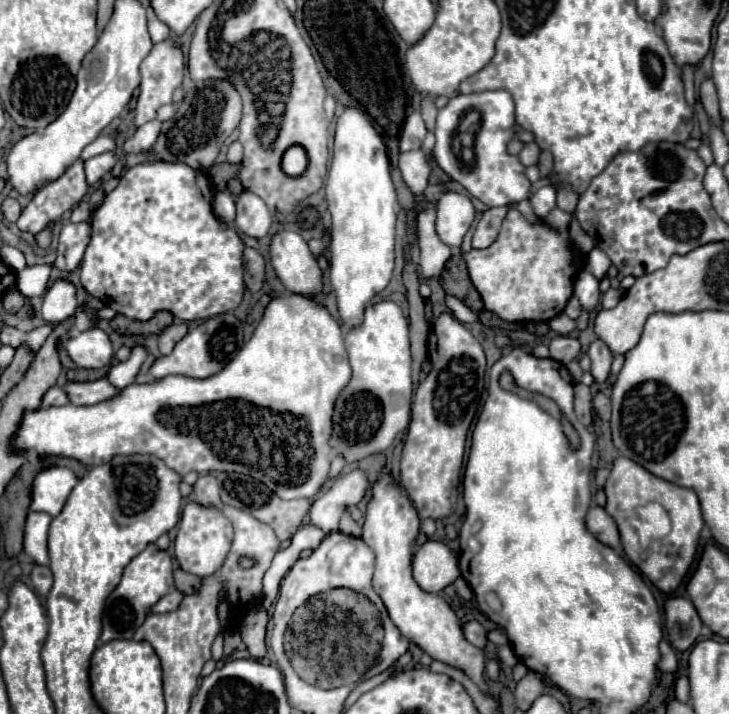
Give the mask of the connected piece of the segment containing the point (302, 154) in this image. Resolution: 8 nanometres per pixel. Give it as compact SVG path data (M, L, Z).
M292 145L282 157L282 171L286 175L298 177L306 171L306 165L308 165L308 157L306 157L306 151L300 145Z

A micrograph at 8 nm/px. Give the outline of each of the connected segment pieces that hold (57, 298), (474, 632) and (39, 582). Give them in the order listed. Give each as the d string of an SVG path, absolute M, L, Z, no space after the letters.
M56 281L44 295L42 315L48 323L60 323L78 309L76 287L68 281Z
M470 621L464 625L464 637L476 645L476 647L486 647L486 629L478 621Z
M36 565L36 567L32 569L30 579L32 579L32 585L34 585L34 589L36 589L36 593L38 593L40 597L46 597L46 595L50 593L52 583L54 583L54 581L52 581L52 571L50 571L50 567Z

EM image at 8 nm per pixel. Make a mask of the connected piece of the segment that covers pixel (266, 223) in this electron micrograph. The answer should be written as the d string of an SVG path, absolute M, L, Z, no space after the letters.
M242 191L236 199L236 229L242 235L260 239L264 235L268 235L270 227L272 227L272 213L268 211L266 203L250 193L250 191Z

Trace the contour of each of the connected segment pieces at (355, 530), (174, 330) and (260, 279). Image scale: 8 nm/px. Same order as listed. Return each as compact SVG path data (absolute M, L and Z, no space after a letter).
M346 509L346 513L342 515L340 519L340 531L346 533L346 535L354 535L354 537L360 537L362 535L362 529L356 525L356 521L350 517L350 509Z
M172 323L166 329L162 329L162 333L158 335L158 347L160 347L160 355L168 355L174 345L188 333L186 323Z
M254 247L244 249L244 283L252 293L264 283L264 257Z

